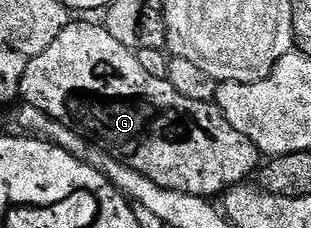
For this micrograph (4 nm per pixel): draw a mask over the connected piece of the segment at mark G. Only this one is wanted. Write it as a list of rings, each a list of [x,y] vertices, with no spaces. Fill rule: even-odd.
[[[70,22],[63,34],[59,34],[59,38],[43,50],[43,54],[32,57],[26,63],[25,73],[21,75],[20,99],[55,122],[76,129],[95,142],[101,151],[109,153],[131,170],[137,170],[143,178],[149,178],[163,190],[217,198],[230,188],[246,183],[250,179],[248,176],[253,171],[254,175],[259,168],[259,153],[251,138],[247,138],[247,134],[239,134],[239,130],[227,122],[216,103],[192,101],[179,94],[168,78],[161,77],[160,80],[152,76],[137,58],[136,51],[123,46],[100,23]]]

